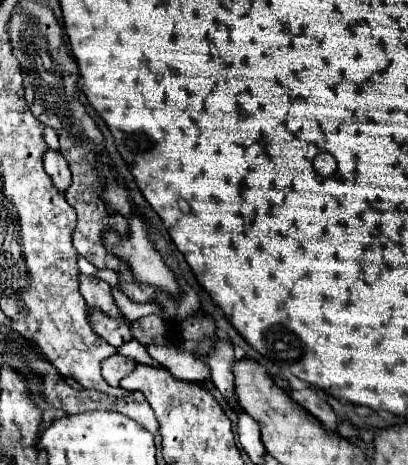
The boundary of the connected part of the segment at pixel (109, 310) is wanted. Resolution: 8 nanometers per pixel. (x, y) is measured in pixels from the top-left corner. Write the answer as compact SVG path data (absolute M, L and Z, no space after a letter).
M81 275L79 283L81 283L79 291L91 309L103 309L103 313L107 313L109 317L123 317L123 313L115 305L115 299L111 295L111 287L105 281Z

